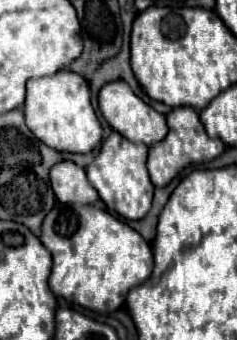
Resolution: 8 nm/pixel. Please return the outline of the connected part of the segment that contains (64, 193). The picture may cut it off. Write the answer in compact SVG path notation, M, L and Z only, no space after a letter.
M62 160L52 168L50 182L56 198L64 204L94 204L98 192L88 182L86 172L72 160Z

